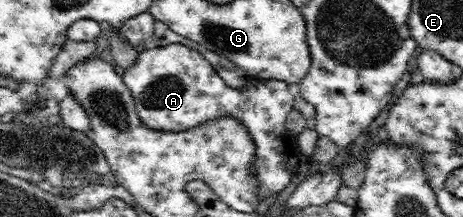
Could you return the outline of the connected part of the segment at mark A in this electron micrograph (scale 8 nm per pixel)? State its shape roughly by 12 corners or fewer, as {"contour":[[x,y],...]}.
{"contour":[[147,45],[122,79],[139,118],[178,133],[239,119],[262,200],[302,155],[293,85],[230,87],[200,51]]}

